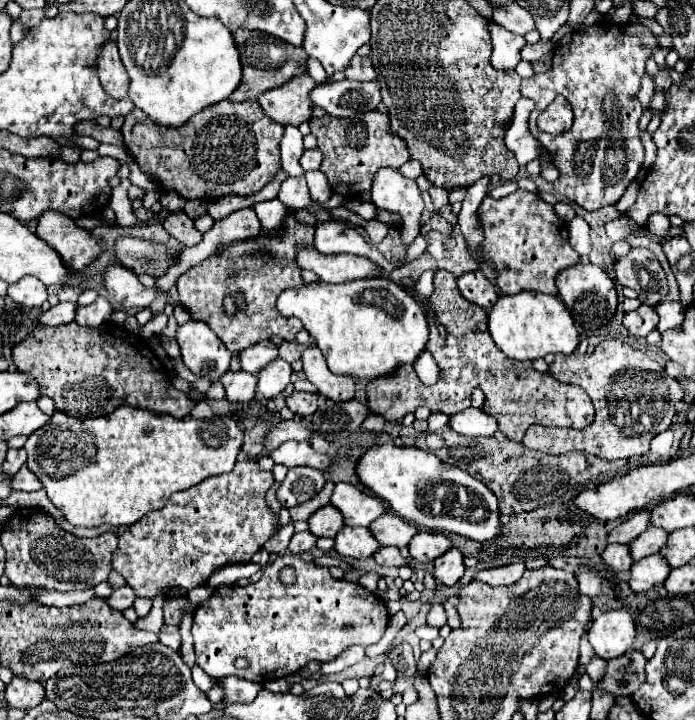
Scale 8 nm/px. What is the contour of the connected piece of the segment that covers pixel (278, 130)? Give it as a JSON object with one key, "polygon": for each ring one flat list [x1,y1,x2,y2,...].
{"polygon":[[226,99,222,103,216,103,214,107,206,107,204,111,194,115,190,123,178,129,160,127,152,123,150,117,142,115,142,111,134,109,124,117,124,125,120,131,140,171,146,173,150,179,158,181,166,191,174,191,184,199,214,201,224,195,252,195,274,179,280,167,280,139,284,127,280,123,274,123,262,111,256,99,248,99,242,103,232,103,230,99]]}

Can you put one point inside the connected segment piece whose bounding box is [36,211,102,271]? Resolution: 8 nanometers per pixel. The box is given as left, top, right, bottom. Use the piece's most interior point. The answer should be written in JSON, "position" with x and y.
{"position":[76,247]}

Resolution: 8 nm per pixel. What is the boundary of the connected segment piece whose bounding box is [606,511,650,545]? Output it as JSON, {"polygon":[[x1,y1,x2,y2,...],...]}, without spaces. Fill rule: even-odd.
{"polygon":[[638,511,634,515,630,515,624,523,620,523,618,527,614,527,606,541,608,543,624,543,628,545,632,539,636,539,642,531,648,529,648,521,650,521,650,513,648,511]]}

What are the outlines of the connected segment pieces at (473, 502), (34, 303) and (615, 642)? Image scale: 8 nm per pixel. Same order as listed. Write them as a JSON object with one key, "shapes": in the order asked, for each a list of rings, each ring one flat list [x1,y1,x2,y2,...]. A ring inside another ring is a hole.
{"shapes":[[[374,445,358,459,356,475,366,489,388,501,398,517,420,527,458,533,474,541,494,539,502,529,496,497,484,483,418,447]],[[22,277,8,287,8,297,26,307,40,307,48,299,48,287,34,277]],[[606,611,592,621,588,629,588,641,596,655,610,661,626,655,634,643,634,621,628,611]]]}

